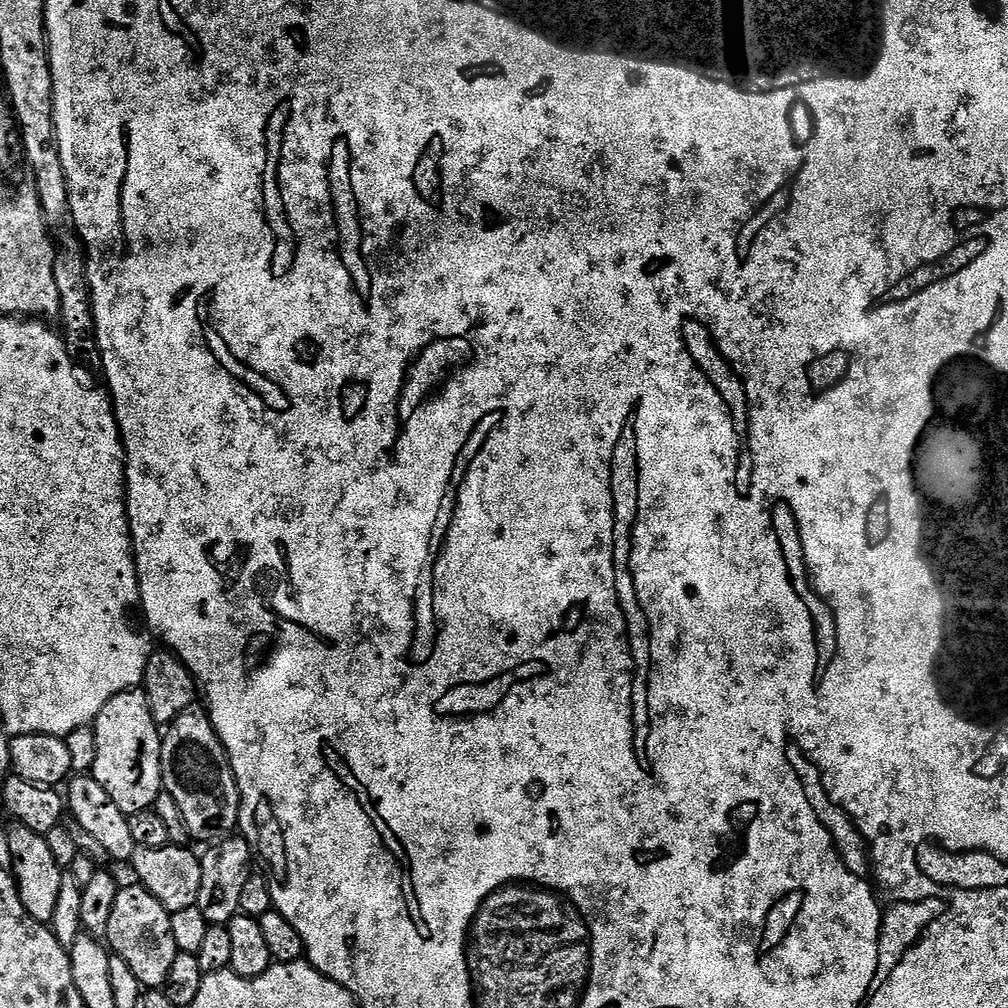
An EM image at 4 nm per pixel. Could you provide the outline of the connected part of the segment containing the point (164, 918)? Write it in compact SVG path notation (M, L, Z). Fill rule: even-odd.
M139 886L121 887L114 902L106 937L107 947L121 956L130 970L134 970L138 982L145 989L163 989L167 985L170 968L174 966L178 949L171 928L172 915L162 906L162 902L158 902L158 898L154 898L154 894Z

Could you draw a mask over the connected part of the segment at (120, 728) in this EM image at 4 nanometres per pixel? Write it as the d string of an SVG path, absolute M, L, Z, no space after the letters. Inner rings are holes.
M133 690L110 698L94 721L98 758L94 758L90 774L128 817L152 808L164 786L162 732L156 729L158 722L152 716L149 693L145 692Z

